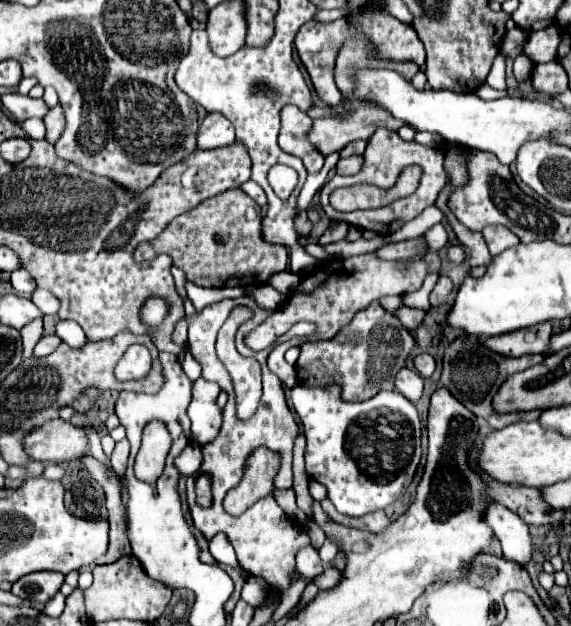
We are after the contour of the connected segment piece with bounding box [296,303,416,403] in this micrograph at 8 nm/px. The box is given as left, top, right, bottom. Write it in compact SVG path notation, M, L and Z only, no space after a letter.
M372 303L368 309L356 313L334 339L306 343L300 347L302 353L296 361L298 381L304 387L340 385L342 401L366 401L384 387L394 391L396 373L406 367L414 345L416 341L412 333L400 323L400 319L384 311L380 303Z

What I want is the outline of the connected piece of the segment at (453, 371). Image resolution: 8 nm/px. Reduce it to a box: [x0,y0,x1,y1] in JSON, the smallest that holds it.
[442,335,544,429]

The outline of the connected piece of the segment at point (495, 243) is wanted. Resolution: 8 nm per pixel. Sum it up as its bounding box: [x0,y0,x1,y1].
[482,225,520,255]

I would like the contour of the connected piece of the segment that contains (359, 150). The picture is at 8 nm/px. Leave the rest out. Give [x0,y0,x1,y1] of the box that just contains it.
[340,141,366,157]

